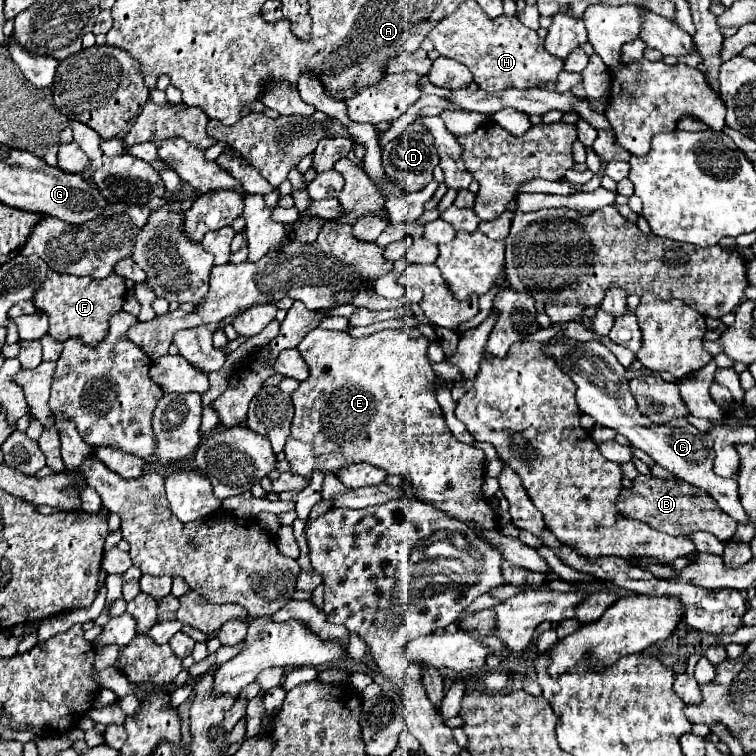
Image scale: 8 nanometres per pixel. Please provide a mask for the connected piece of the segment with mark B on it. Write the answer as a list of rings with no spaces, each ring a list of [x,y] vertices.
[[[638,474],[634,478],[632,490],[620,492],[620,496],[616,500],[616,508],[624,516],[642,520],[642,522],[650,524],[652,528],[658,528],[670,536],[684,536],[686,532],[708,530],[720,542],[724,542],[724,540],[730,540],[732,532],[736,530],[736,520],[730,518],[726,512],[722,512],[720,506],[716,504],[716,500],[712,500],[708,494],[692,488],[686,482],[680,482],[680,484],[662,482],[660,478],[656,478],[652,474],[648,474],[648,476]]]

